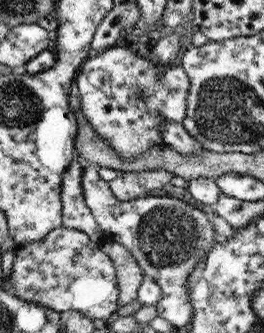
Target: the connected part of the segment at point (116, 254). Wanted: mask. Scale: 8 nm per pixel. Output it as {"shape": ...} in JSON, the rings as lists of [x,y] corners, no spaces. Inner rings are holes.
{"shape":[[[109,241],[108,244],[102,244],[101,249],[109,254],[116,265],[117,286],[121,289],[121,299],[118,301],[126,305],[137,297],[140,284],[146,275],[136,258],[121,243]]]}

